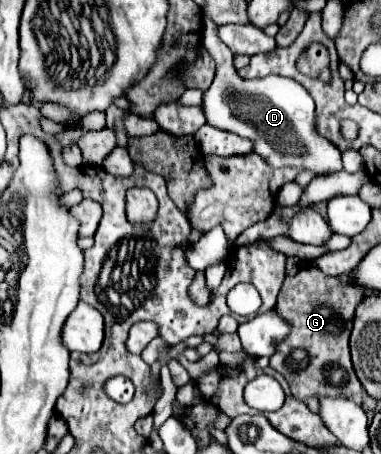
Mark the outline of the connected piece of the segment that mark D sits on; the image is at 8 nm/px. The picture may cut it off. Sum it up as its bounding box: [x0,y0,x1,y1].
[203,16,343,176]

